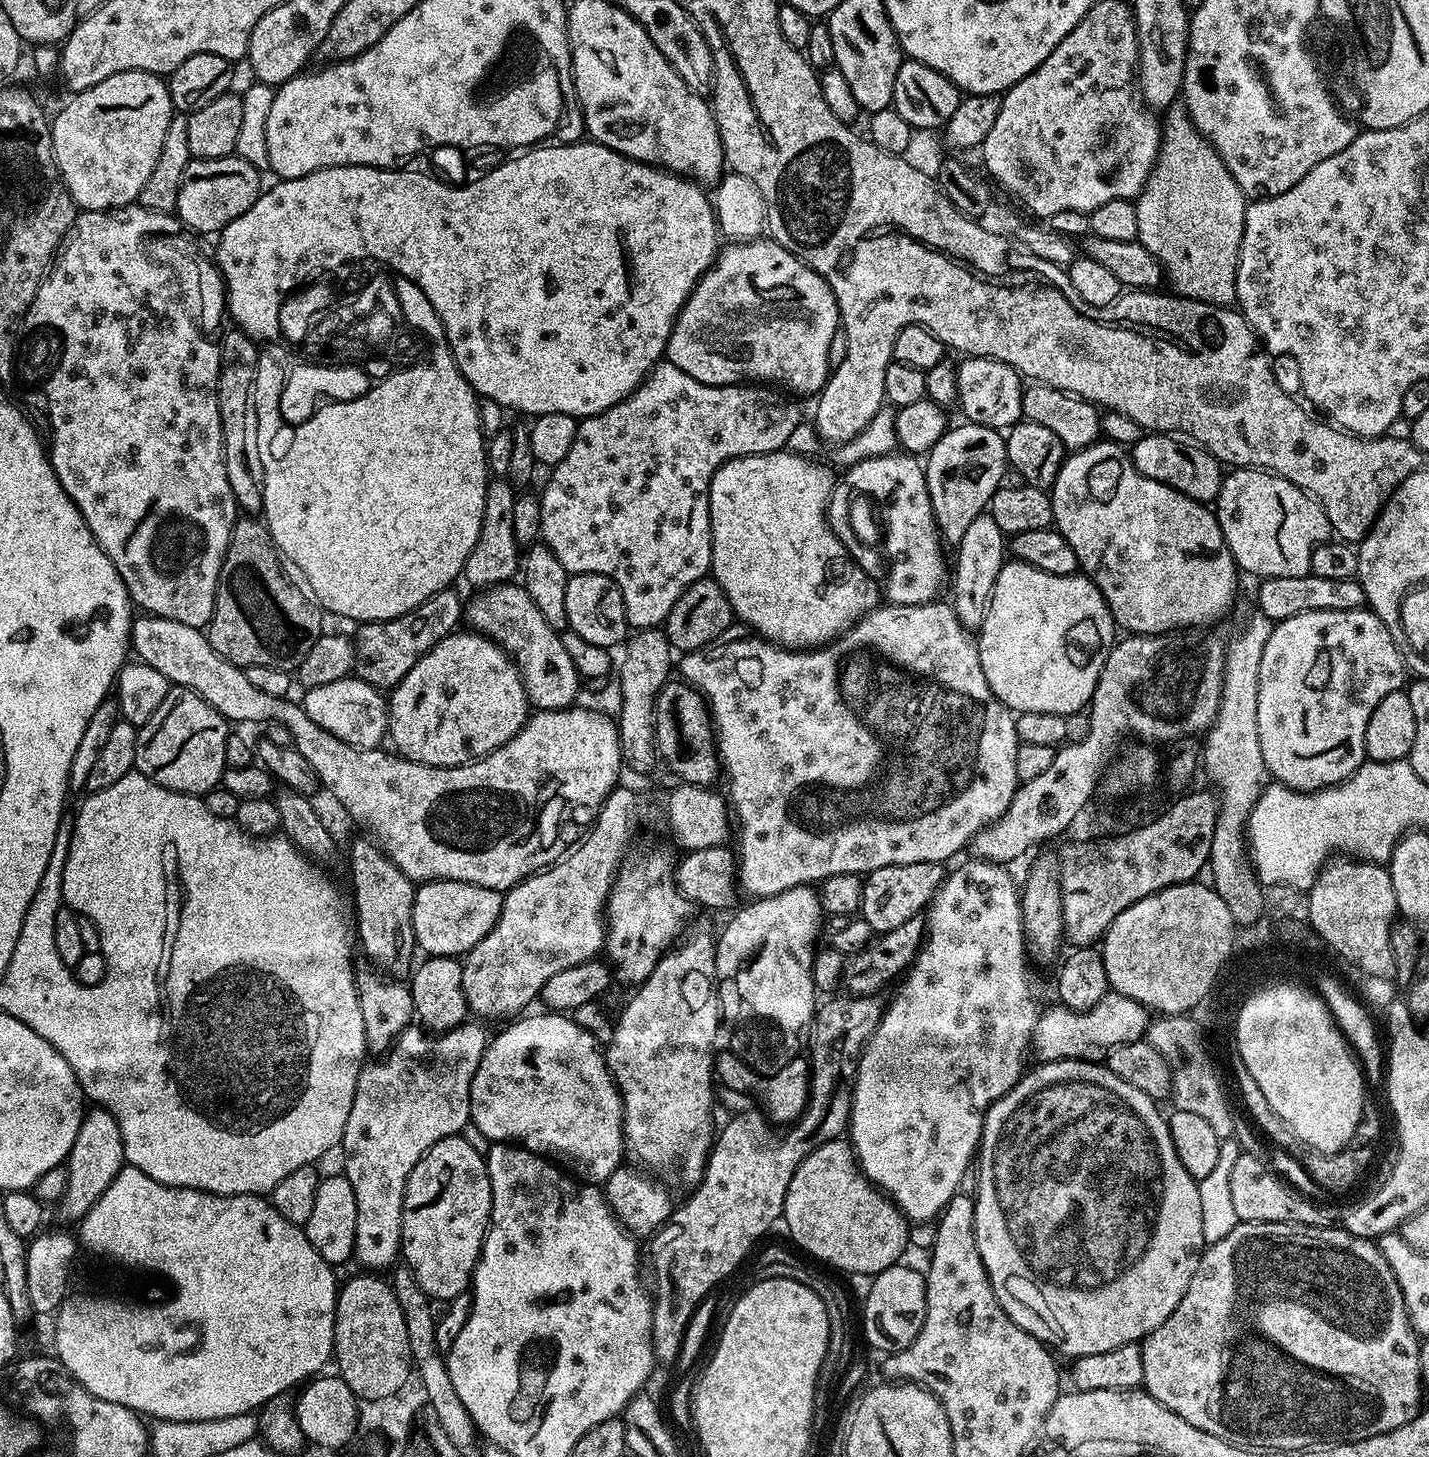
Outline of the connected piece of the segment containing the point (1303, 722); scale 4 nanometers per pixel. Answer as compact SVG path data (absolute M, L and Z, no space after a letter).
M1349 610L1346 612L1303 612L1294 618L1286 618L1279 621L1273 627L1262 650L1260 673L1258 674L1258 696L1257 696L1257 728L1260 739L1262 758L1273 781L1279 782L1301 792L1315 792L1329 787L1328 764L1348 764L1352 760L1352 732L1363 734L1370 722L1370 714L1386 698L1386 694L1399 692L1405 687L1406 669L1398 650L1394 646L1394 638L1384 623L1381 622L1371 610Z

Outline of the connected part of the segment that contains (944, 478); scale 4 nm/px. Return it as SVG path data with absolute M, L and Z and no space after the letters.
M967 422L961 425L953 432L952 429L945 431L944 437L926 456L928 493L936 527L952 546L960 543L962 534L966 534L966 526L991 505L993 494L1005 483L1004 471L1010 468L1008 445L997 429Z

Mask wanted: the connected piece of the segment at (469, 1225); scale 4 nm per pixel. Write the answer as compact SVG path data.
M463 1135L451 1136L429 1150L414 1166L404 1191L402 1214L402 1260L411 1270L418 1286L433 1301L451 1302L469 1291L472 1274L480 1261L480 1249L484 1246L484 1234L492 1219L492 1187L488 1177L485 1157L478 1154L464 1141Z

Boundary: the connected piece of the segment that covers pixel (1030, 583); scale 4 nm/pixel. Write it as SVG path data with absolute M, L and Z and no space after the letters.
M1005 562L992 587L992 597L984 611L984 624L978 629L982 670L990 690L1013 713L1072 718L1079 708L1089 707L1116 632L1118 625L1104 601L1104 595L1087 576L1052 576L1027 562Z

